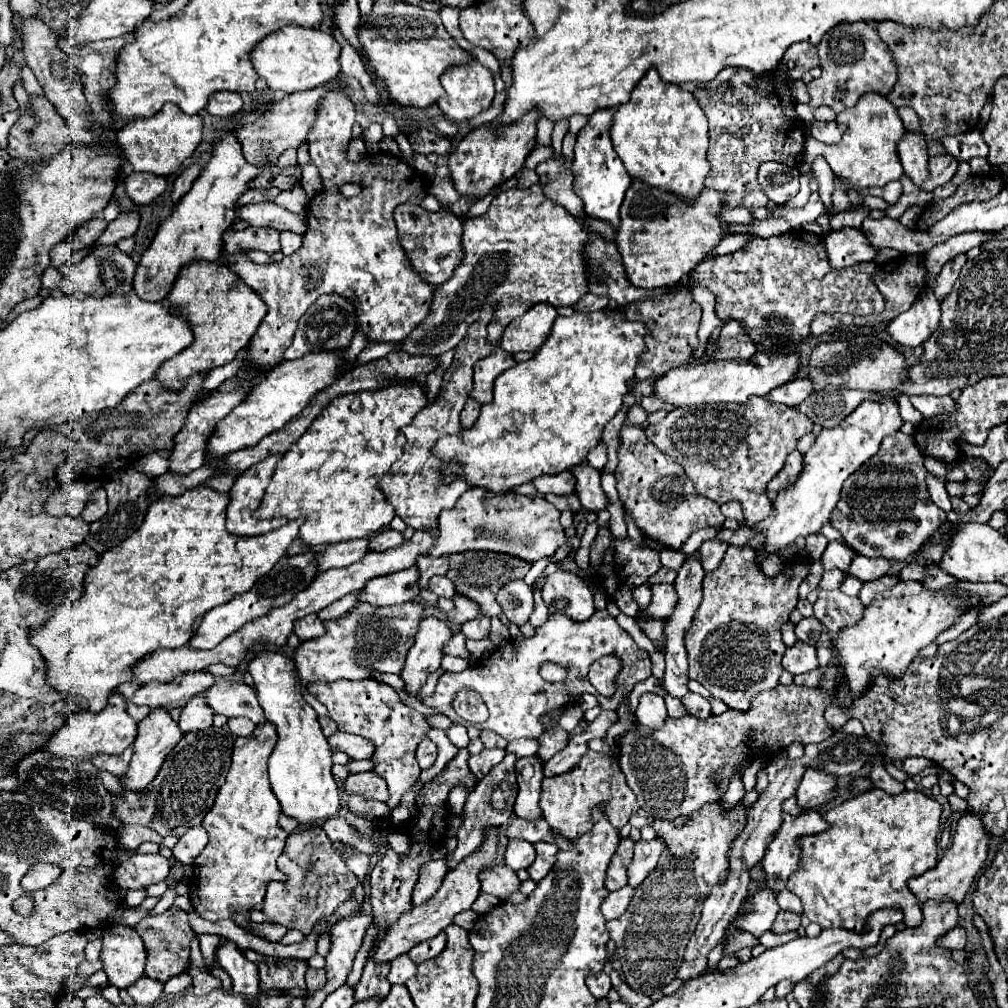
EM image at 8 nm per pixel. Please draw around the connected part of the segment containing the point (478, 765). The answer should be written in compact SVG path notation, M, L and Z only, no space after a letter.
M483 749L479 755L469 757L469 769L471 773L475 773L475 779L479 781L481 777L485 777L497 763L501 763L505 757L505 749Z

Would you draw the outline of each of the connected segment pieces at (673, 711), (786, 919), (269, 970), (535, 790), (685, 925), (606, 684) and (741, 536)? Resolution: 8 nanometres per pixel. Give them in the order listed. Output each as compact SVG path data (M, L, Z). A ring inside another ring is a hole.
M667 695L665 697L665 703L667 703L667 711L669 711L669 717L683 717L687 711L683 709L683 703L681 703L681 699L677 699L677 697L671 697L671 695Z
M779 911L777 919L775 919L775 925L771 927L773 933L787 933L787 931L795 931L799 929L801 925L801 915L793 913L793 911Z
M281 959L281 965L265 965L259 967L261 991L287 993L287 989L303 989L305 987L305 961L297 959Z
M537 755L533 757L521 757L515 761L515 773L519 781L519 797L515 801L515 815L527 821L543 819L543 813L539 809L539 793L541 793L541 781L543 781L543 763Z
M715 801L715 805L705 805L699 813L687 815L685 825L659 819L651 823L657 837L665 841L659 865L637 887L627 913L607 923L611 939L617 945L615 953L621 961L621 971L633 991L651 995L657 987L675 979L675 971L683 961L689 937L699 923L703 901L707 899L707 893L711 893L713 885L727 875L727 851L731 841L743 829L745 817L747 807L743 801L729 811L721 807L721 801Z
M607 655L607 657L593 663L593 667L589 671L589 681L597 689L599 695L610 697L614 694L615 679L617 679L619 669L621 669L621 665L615 655Z
M739 525L739 529L723 529L717 537L729 545L739 545L743 547L745 543L751 547L757 547L759 543L763 543L763 537L755 537L755 533L751 533L751 525Z

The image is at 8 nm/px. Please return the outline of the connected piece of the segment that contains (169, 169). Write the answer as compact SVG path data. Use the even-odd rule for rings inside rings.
M163 105L155 117L135 119L117 131L117 143L123 149L133 171L147 171L159 177L175 173L201 143L203 121L199 115L187 115L177 105Z

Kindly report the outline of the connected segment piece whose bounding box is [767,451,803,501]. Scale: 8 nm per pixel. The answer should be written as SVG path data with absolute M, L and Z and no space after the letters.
M793 451L789 457L787 457L787 461L785 461L785 467L771 479L771 483L767 485L767 497L771 499L771 501L775 501L775 497L777 497L777 493L785 487L785 485L791 485L791 483L795 483L795 479L799 477L799 473L801 473L801 469L803 469L803 455L799 453L799 451Z

